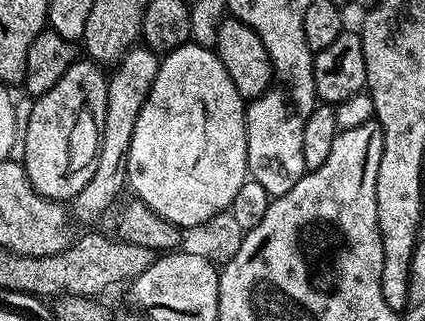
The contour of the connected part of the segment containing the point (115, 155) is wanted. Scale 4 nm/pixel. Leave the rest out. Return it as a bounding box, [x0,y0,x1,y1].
[72,45,159,216]

